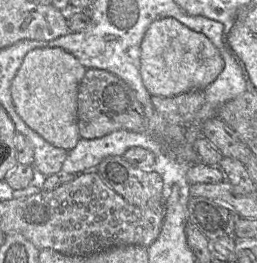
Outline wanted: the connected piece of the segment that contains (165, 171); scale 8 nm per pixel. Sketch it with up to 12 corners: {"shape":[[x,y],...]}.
{"shape":[[168,154],[156,157],[149,169],[163,180],[163,200],[178,185],[181,202],[189,200],[186,174],[192,165]]}

